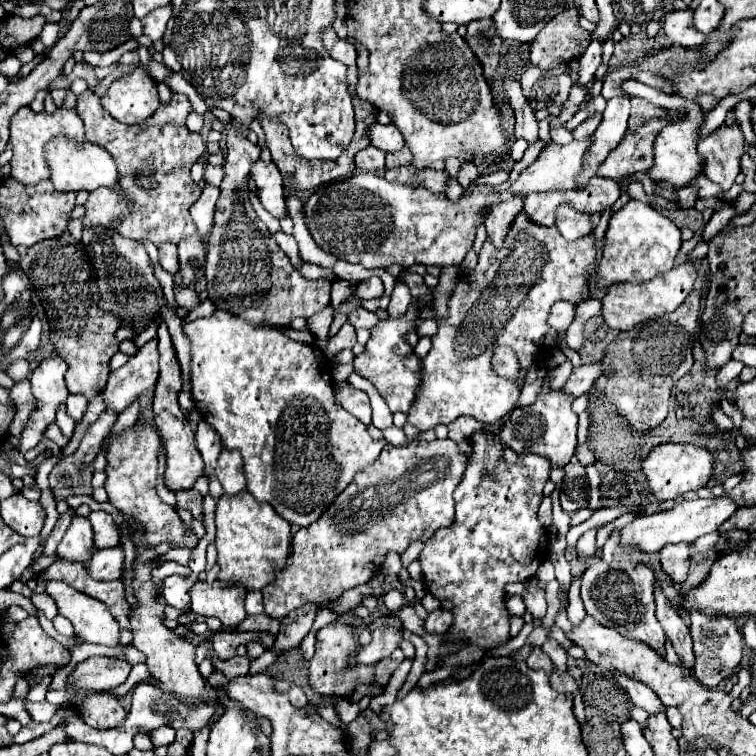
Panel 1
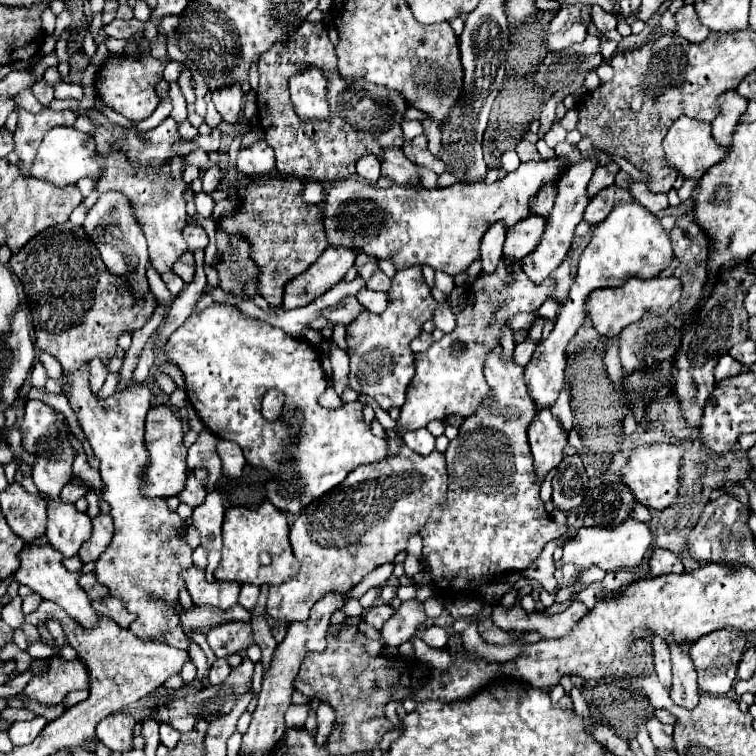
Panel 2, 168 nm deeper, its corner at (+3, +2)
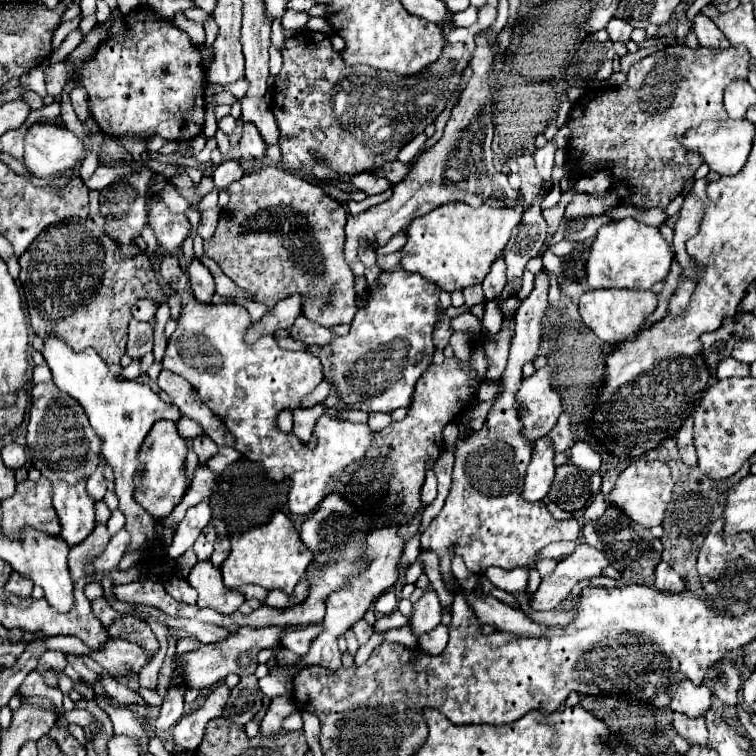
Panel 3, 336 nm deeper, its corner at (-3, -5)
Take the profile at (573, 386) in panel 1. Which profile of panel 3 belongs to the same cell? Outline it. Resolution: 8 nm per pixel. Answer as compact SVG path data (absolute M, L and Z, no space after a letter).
M563 412L557 426L549 432L549 440L551 440L551 448L555 452L565 452L573 446L573 434L571 434L571 418Z

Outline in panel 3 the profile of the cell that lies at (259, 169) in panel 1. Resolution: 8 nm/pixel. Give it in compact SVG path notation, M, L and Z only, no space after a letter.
M247 122L243 124L243 132L241 132L241 140L239 140L239 150L243 160L265 160L265 142L259 134L259 130L255 128L255 124Z

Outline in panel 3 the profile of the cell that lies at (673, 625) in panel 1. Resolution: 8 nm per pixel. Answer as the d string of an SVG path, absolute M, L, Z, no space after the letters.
M673 714L673 728L689 746L709 746L707 738L707 726L703 716L699 720L687 720L687 716Z

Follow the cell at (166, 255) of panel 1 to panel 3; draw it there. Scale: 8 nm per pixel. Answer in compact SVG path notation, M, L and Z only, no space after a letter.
M193 258L187 272L189 272L189 284L195 298L201 302L209 302L215 294L215 282L213 282L211 272L197 258Z

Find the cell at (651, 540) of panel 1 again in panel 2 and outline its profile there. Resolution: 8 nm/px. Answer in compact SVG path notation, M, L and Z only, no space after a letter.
M627 519L611 529L597 529L597 527L579 527L573 537L569 537L563 543L563 563L575 563L579 571L589 569L591 565L597 565L605 571L621 571L621 569L633 569L637 567L651 541L653 541L651 525L639 519Z

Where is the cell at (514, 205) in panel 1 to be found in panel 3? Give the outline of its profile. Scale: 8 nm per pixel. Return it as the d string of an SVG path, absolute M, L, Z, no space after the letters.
M503 258L495 260L495 264L491 266L491 272L485 276L483 280L483 302L491 302L495 298L501 296L505 288L505 264L503 264Z

